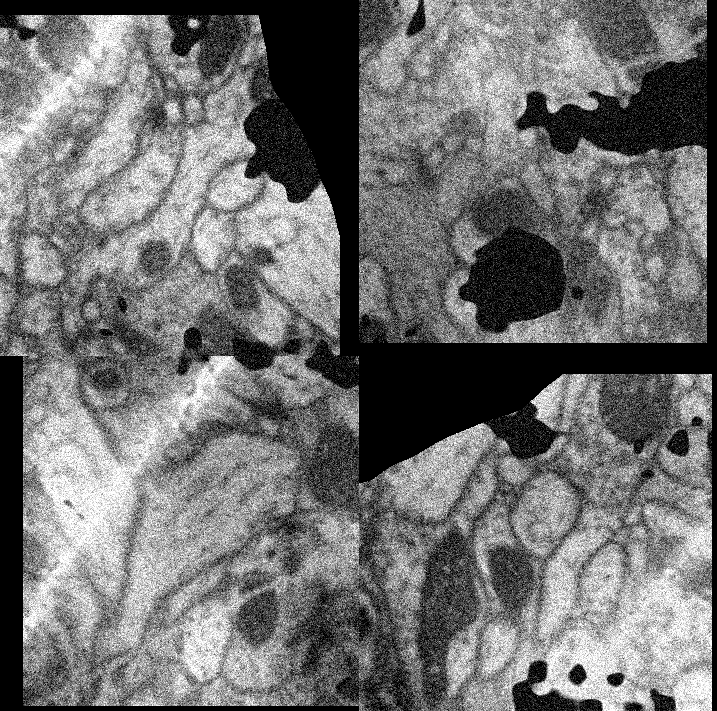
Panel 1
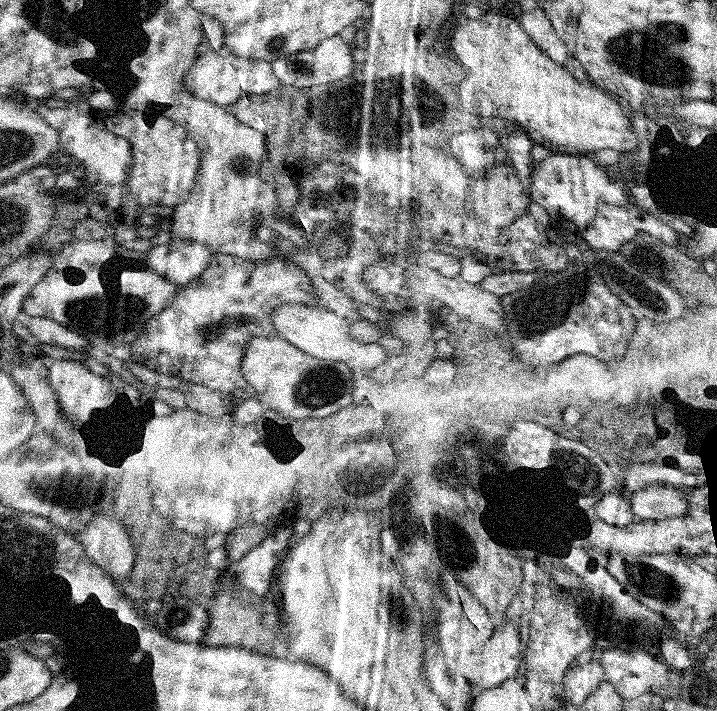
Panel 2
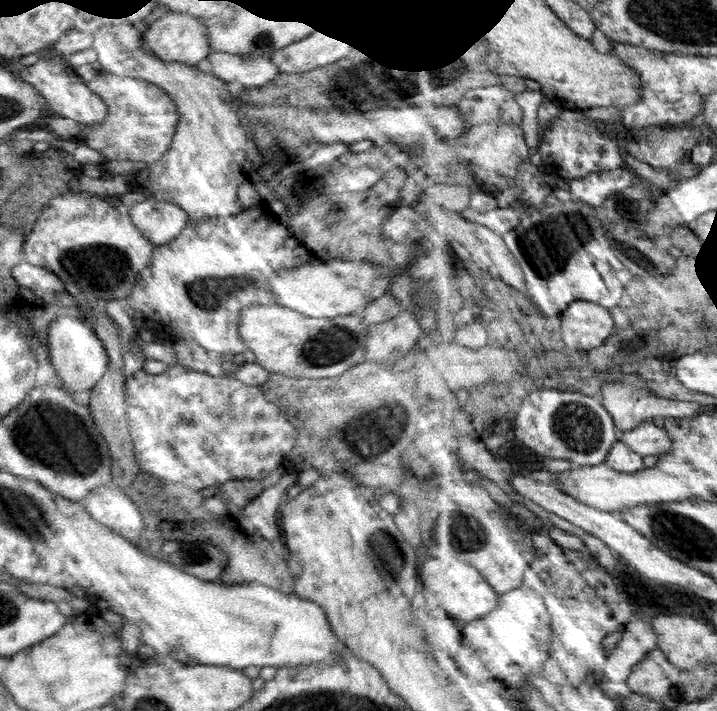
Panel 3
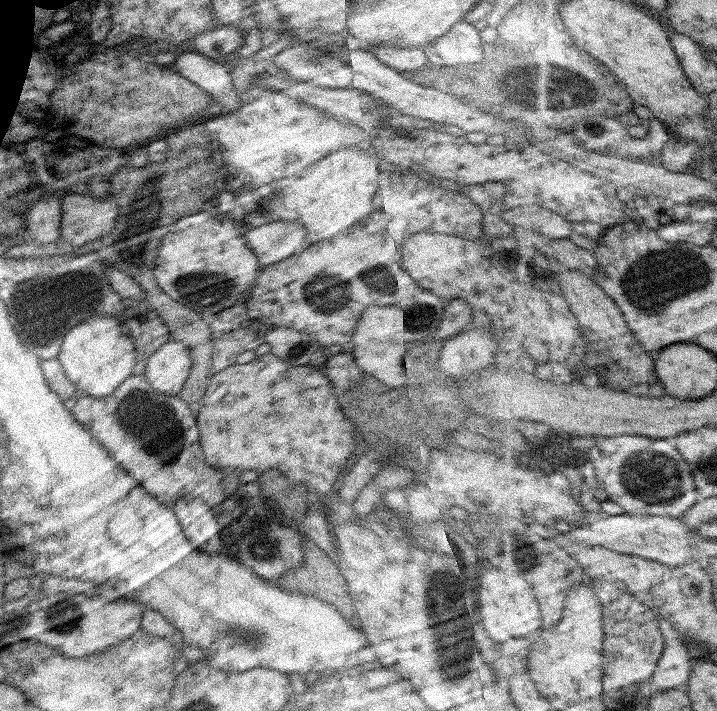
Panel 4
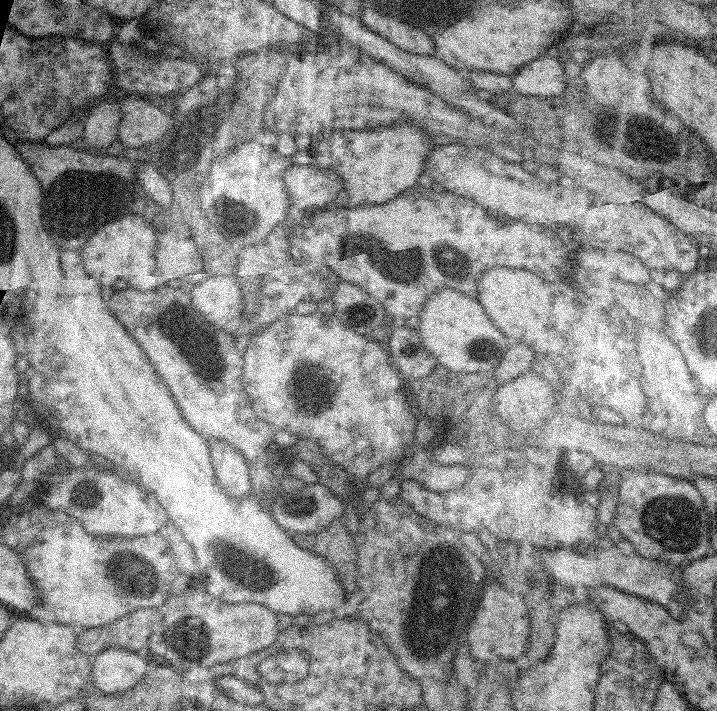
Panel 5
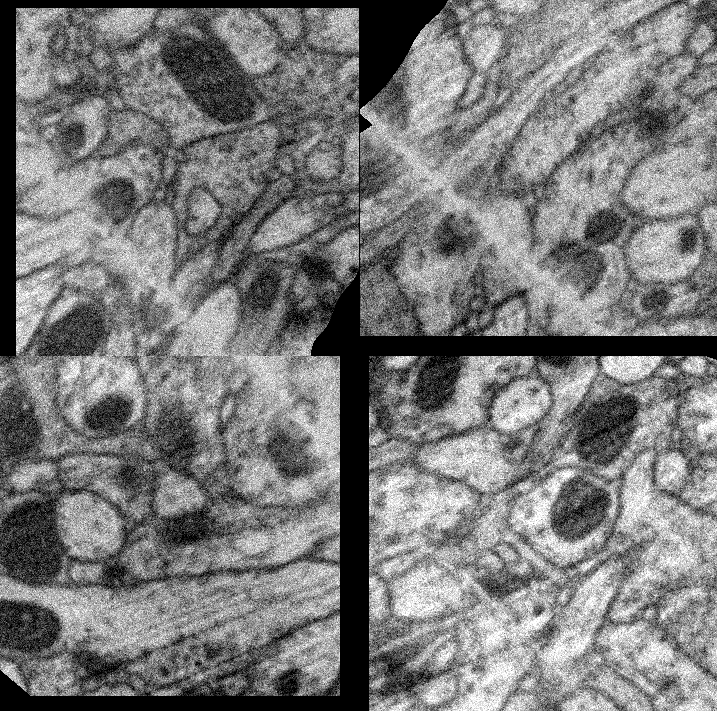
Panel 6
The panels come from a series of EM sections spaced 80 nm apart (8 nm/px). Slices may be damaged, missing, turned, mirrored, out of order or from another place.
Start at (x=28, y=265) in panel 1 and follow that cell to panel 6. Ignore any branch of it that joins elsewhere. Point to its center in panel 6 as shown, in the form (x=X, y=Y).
(x=509, y=326)

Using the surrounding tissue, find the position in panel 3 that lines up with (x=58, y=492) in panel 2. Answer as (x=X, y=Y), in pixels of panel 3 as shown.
(x=49, y=458)

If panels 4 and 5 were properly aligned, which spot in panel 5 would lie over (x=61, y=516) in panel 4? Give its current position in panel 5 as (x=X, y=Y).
(x=84, y=396)

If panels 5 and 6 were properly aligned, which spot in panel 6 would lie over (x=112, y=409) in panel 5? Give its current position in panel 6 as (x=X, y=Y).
(x=217, y=627)

